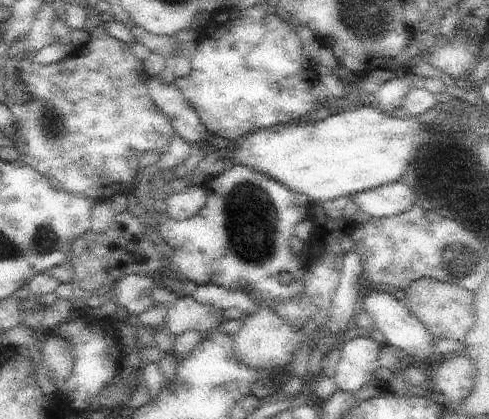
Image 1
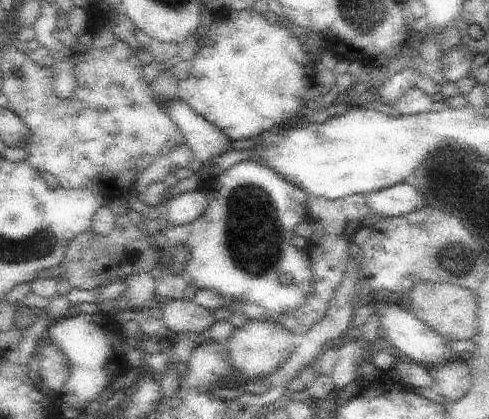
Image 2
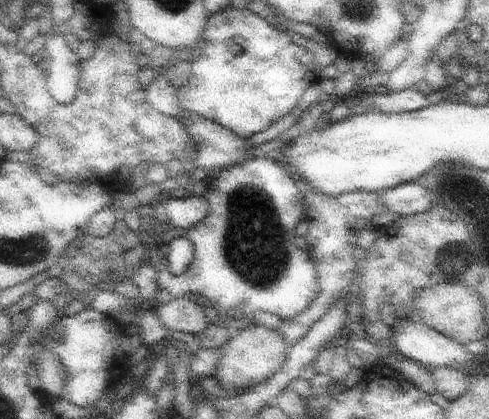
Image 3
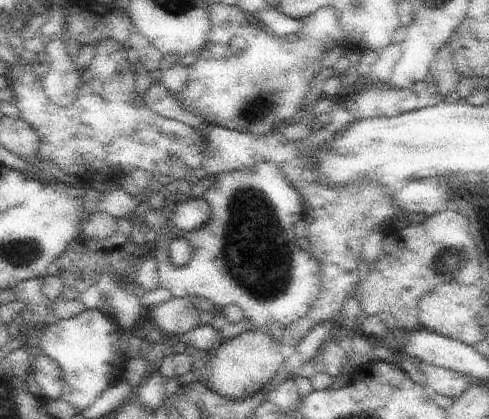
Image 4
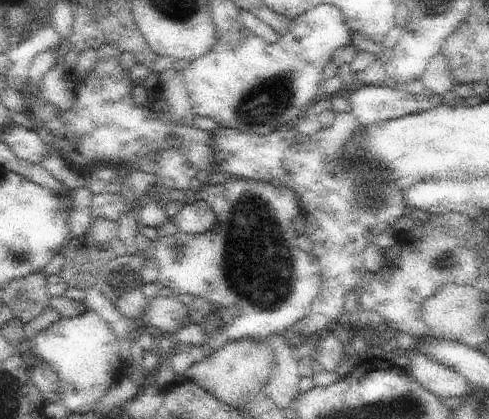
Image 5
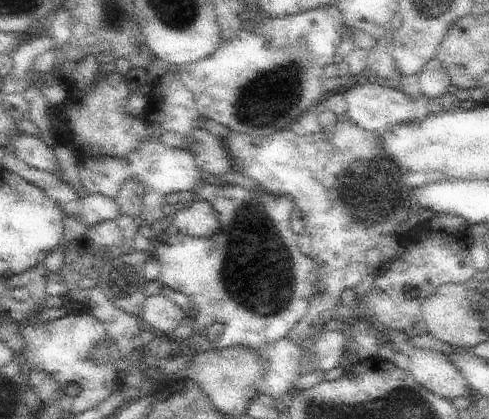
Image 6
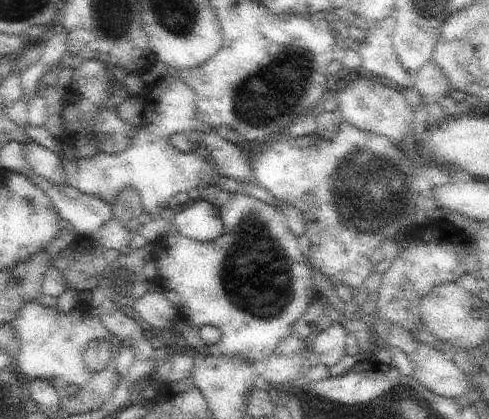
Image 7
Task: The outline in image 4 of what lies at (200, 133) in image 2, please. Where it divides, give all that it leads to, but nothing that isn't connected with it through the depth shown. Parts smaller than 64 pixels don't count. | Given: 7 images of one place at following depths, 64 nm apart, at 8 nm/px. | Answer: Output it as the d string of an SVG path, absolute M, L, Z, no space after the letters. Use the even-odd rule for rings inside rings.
M335 104L331 114L331 122L323 126L321 130L313 130L303 140L285 140L283 130L275 130L273 134L267 136L255 136L255 134L245 134L239 130L229 130L223 126L207 126L205 130L199 130L205 134L205 158L203 158L203 170L207 176L221 176L227 172L251 172L257 170L257 166L265 164L275 164L279 170L285 174L287 182L299 192L303 200L303 220L307 224L307 234L305 238L309 240L309 252L313 258L317 258L321 266L321 292L311 306L311 310L305 314L305 318L297 320L295 324L289 324L283 330L281 346L285 352L293 352L305 336L321 326L323 322L333 320L335 316L341 314L343 302L355 294L357 284L359 284L359 272L357 264L361 260L361 250L363 242L369 234L373 232L387 232L389 230L389 220L399 212L397 202L393 202L391 190L387 186L373 182L373 180L361 180L353 184L343 184L343 186L331 186L325 184L325 180L319 174L319 158L327 150L331 150L333 142L341 138L341 132L347 132L349 126L353 126L355 118L353 112L343 108L341 104Z

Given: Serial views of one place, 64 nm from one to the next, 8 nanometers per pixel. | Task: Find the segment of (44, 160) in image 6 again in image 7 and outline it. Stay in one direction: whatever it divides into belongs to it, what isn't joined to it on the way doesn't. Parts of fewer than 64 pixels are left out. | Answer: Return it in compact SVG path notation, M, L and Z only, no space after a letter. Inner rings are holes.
M29 142L23 146L23 156L25 156L25 162L29 164L29 170L33 170L39 178L55 186L65 184L65 170L57 154L53 154L51 150L43 148L37 142Z

